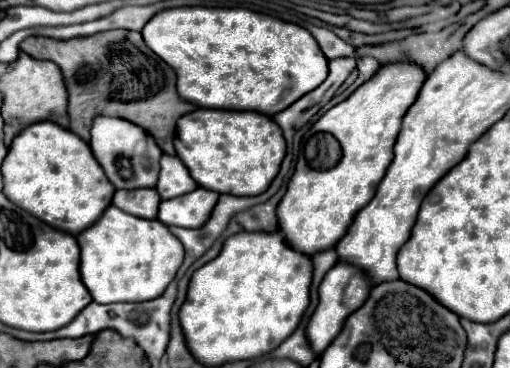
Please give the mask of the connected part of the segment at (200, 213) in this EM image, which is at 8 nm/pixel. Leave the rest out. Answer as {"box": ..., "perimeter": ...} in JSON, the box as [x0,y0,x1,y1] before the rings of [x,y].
{"box":[158,188,218,228],"perimeter":[[[196,188],[182,198],[162,200],[158,220],[166,226],[180,226],[180,228],[202,228],[210,218],[214,206],[218,202],[218,194],[212,190]]]}

